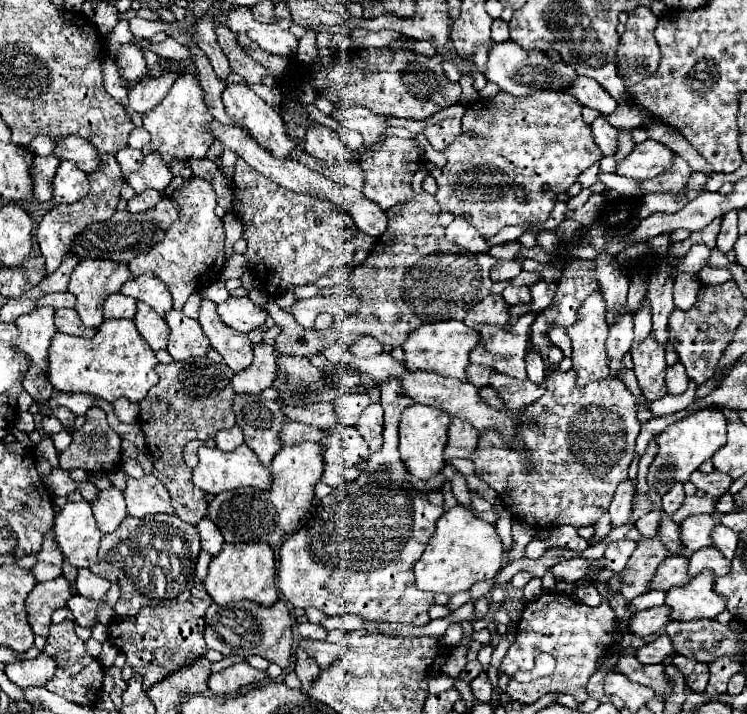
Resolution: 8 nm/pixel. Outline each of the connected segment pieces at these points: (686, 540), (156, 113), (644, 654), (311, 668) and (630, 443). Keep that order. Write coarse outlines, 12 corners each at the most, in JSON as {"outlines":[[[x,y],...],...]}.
{"outlines":[[[714,515],[680,523],[682,545],[690,551],[710,547]],[[196,75],[144,115],[142,155],[202,159],[214,121]],[[658,635],[636,651],[644,665],[662,663],[674,653],[670,637]],[[296,651],[294,673],[302,683],[302,693],[308,693],[322,669],[306,655]],[[546,377],[532,459],[480,435],[476,477],[536,529],[594,525],[640,433],[620,379]]]}

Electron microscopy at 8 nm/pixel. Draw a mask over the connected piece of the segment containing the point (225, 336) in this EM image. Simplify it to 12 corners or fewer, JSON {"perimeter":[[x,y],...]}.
{"perimeter":[[202,301],[198,317],[212,349],[240,373],[252,365],[252,343]]}

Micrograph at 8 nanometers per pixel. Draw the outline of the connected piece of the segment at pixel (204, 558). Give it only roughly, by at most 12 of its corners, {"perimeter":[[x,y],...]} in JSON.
{"perimeter":[[200,553],[194,577],[197,582],[204,581],[210,565],[210,555]]}

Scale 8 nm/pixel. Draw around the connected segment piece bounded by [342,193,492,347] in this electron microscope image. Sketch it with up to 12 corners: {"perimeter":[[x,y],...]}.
{"perimeter":[[434,195],[386,211],[342,333],[402,345],[492,289]]}

